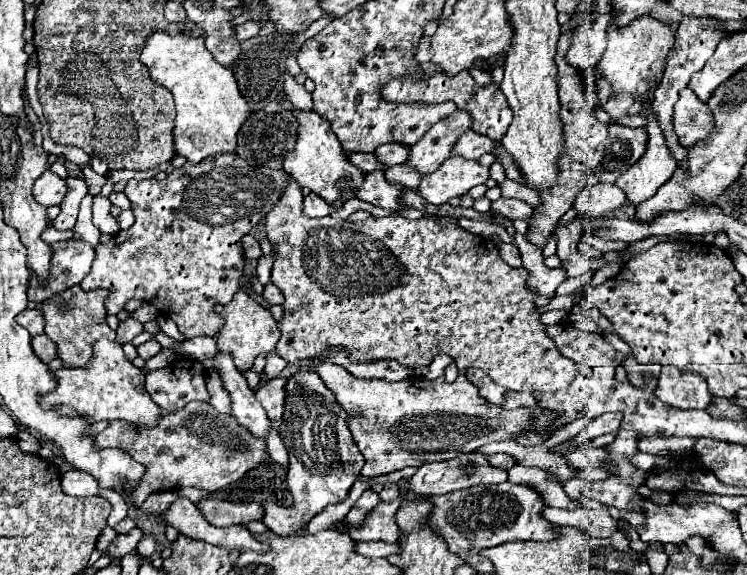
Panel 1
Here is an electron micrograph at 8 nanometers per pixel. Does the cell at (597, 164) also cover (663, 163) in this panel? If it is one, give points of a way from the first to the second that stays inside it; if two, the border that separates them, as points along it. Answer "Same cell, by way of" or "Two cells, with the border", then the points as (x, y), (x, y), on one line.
Two cells, with the border (615, 183), (637, 160), (643, 157), (648, 142), (646, 128)

